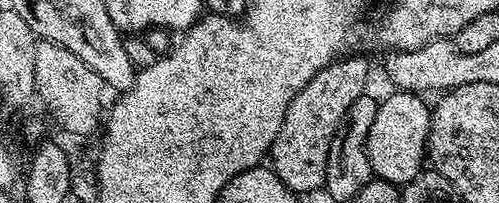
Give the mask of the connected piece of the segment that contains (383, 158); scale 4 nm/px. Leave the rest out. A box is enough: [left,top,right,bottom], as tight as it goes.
[367,89,432,185]

